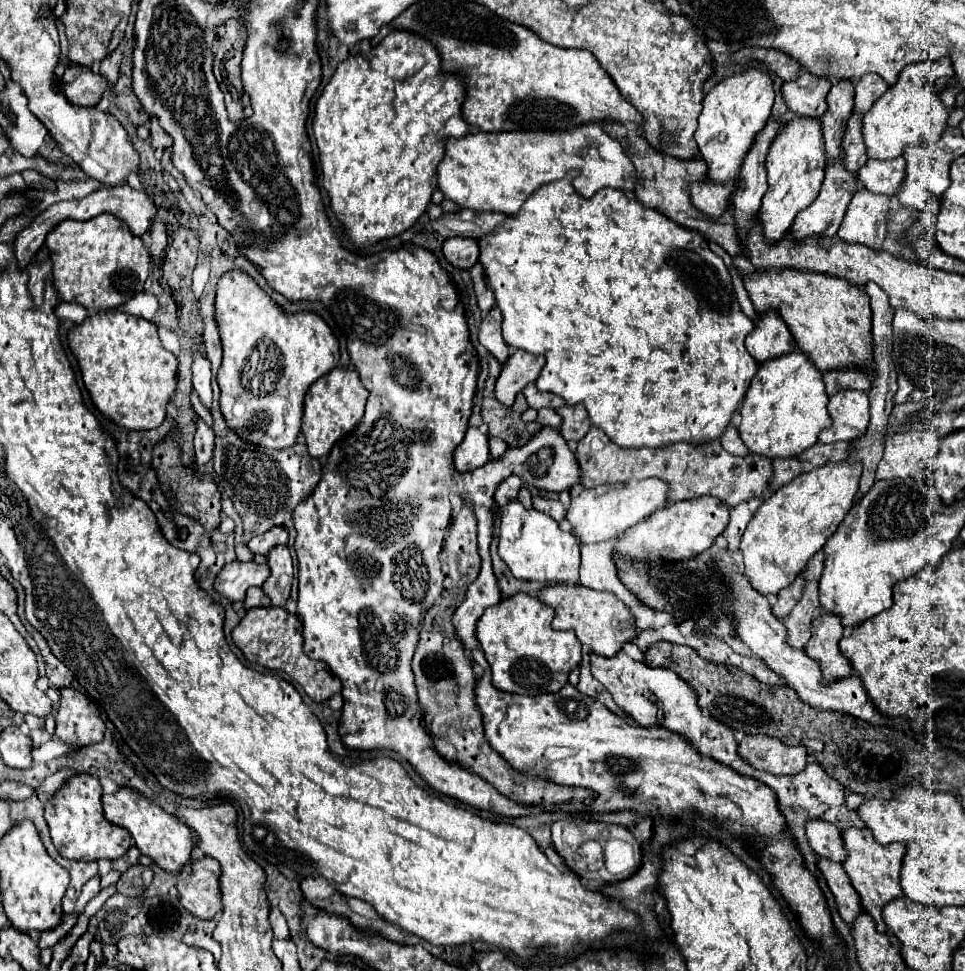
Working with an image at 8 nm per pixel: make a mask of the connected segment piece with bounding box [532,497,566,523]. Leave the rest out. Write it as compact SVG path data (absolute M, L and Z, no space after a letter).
M534 497L534 509L550 515L554 521L564 521L566 519L566 509L558 499L544 499L544 497Z

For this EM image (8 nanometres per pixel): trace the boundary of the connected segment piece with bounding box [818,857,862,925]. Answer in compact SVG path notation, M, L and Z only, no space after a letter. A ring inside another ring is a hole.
M818 857L818 869L822 871L822 875L836 899L840 917L850 925L862 913L862 907L860 907L860 897L854 891L846 871L842 869L840 863L834 863L834 861L822 859L822 857Z

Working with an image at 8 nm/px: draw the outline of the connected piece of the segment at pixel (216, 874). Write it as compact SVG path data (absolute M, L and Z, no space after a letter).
M200 857L190 863L178 877L180 903L198 919L214 919L222 911L220 903L220 865L210 857Z

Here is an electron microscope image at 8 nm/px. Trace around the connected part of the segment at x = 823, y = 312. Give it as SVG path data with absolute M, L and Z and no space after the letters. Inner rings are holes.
M782 267L774 271L754 271L744 275L742 281L756 311L776 311L794 335L800 351L806 353L822 373L854 365L872 365L870 297L848 279Z

